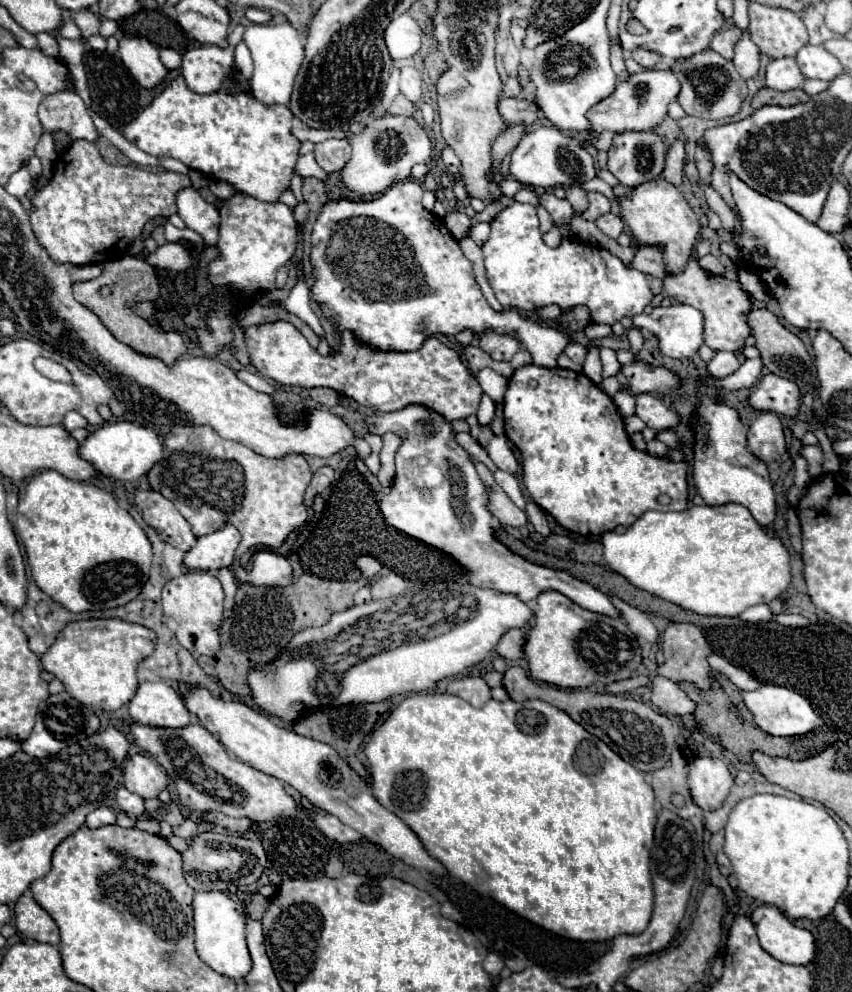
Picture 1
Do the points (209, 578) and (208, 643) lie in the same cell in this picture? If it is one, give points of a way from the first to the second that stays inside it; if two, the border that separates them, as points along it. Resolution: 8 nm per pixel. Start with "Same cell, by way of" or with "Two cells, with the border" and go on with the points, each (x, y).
Same cell, by way of (202, 627), (207, 631)

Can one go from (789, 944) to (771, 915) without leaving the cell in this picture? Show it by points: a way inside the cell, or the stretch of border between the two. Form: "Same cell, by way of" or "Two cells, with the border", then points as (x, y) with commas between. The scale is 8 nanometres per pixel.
Same cell, by way of (786, 942)

